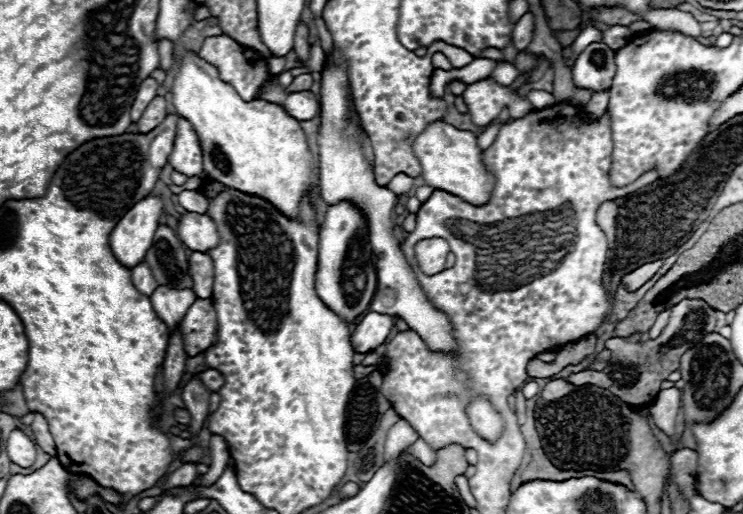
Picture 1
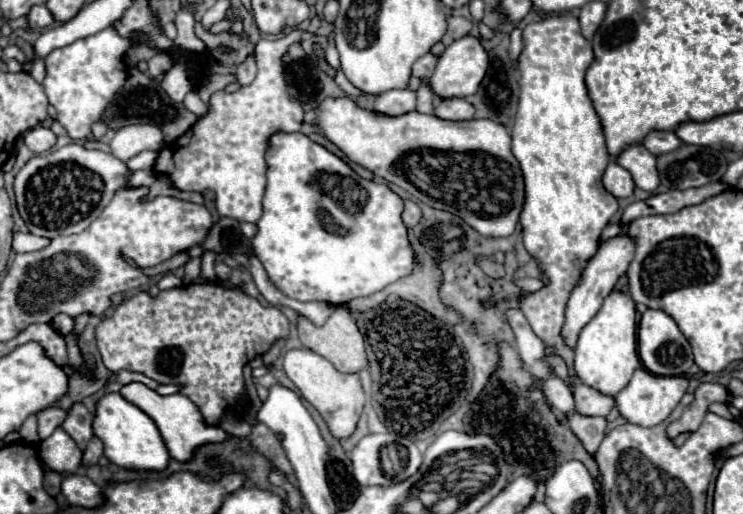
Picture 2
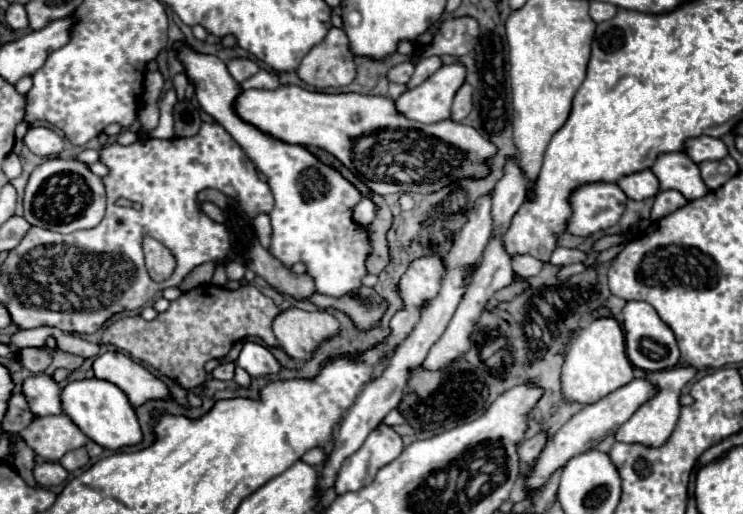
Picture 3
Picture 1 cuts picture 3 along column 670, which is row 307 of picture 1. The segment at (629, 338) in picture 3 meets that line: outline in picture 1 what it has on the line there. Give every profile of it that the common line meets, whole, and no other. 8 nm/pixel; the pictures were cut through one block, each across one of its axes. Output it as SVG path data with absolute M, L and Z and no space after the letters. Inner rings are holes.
M348 200L332 204L320 226L316 292L326 306L332 306L346 322L354 322L370 304L376 292L376 270L364 214Z

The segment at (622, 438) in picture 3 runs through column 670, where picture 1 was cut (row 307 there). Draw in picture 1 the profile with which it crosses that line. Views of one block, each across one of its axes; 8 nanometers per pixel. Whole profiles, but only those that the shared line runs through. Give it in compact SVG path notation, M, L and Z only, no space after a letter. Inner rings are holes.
M334 50L334 60L336 66L332 66L328 62L324 76L322 76L322 88L320 88L320 116L322 116L322 124L320 124L320 136L318 136L318 144L320 144L320 188L322 188L322 198L332 204L338 202L340 198L352 198L360 208L364 208L364 212L368 214L368 224L370 224L370 242L372 242L372 250L376 254L376 274L378 274L378 286L376 286L376 294L370 302L372 312L378 314L396 314L400 318L404 318L408 322L408 326L412 330L416 330L426 344L430 346L430 350L454 350L456 342L452 338L452 328L448 318L438 312L430 300L424 296L424 292L420 290L412 268L408 266L404 254L400 252L400 244L392 234L392 208L394 208L394 192L388 190L386 186L378 186L364 156L362 156L362 148L358 142L358 132L356 128L350 124L348 120L348 100L346 100L346 64L342 60L342 56Z

